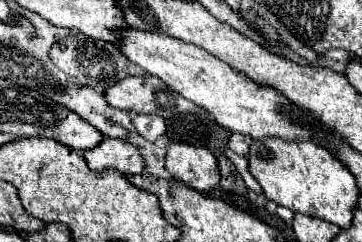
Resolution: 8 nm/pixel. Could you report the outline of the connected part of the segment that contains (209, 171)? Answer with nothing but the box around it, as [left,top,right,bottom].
[166,142,220,192]

